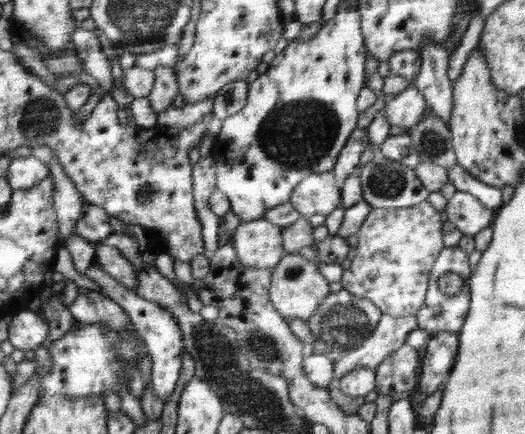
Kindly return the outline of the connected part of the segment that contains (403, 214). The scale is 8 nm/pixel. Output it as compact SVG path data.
M429 200L420 202L410 208L372 209L360 230L355 234L358 239L356 256L350 267L344 270L342 288L359 297L371 300L383 313L398 316L408 314L415 316L425 301L428 279L436 257L445 247L443 228L444 212Z

